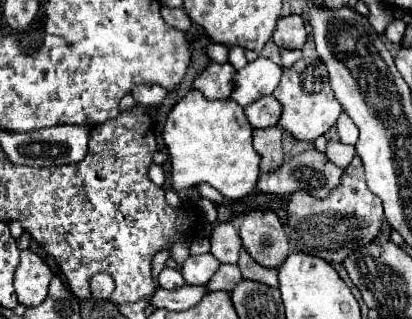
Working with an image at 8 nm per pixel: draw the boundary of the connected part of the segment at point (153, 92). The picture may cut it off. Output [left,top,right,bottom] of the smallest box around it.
[131,84,167,106]

